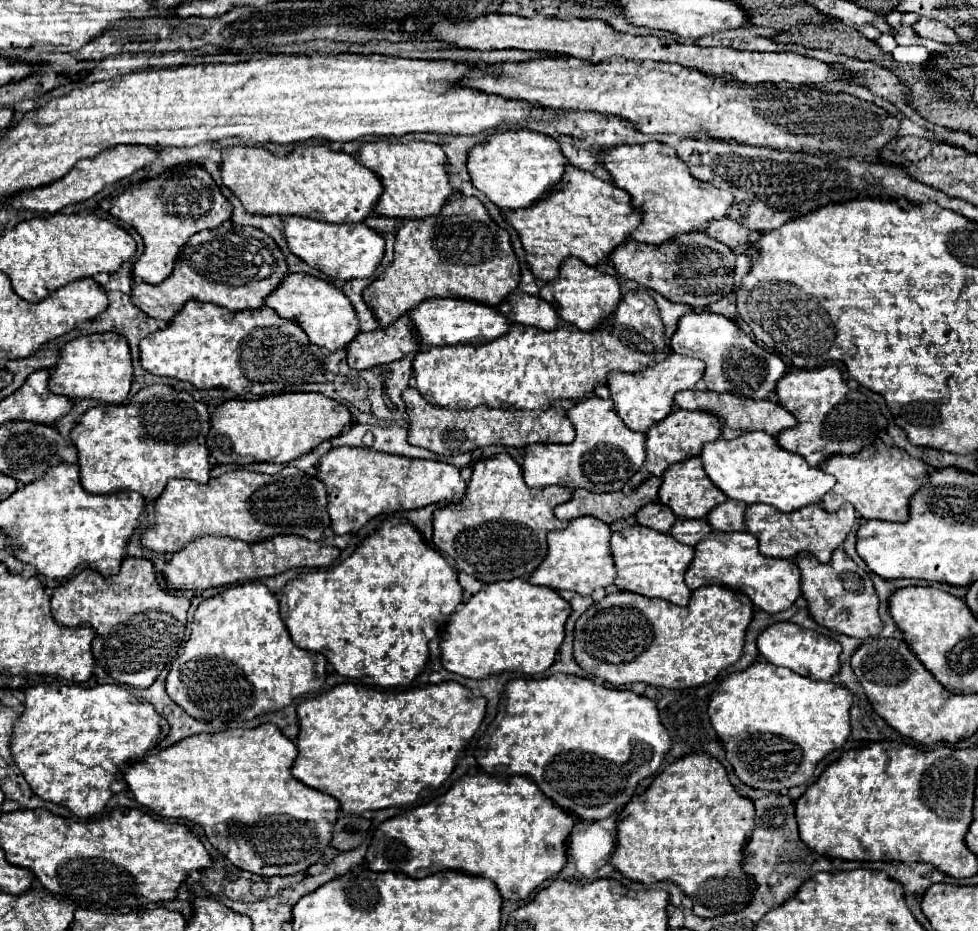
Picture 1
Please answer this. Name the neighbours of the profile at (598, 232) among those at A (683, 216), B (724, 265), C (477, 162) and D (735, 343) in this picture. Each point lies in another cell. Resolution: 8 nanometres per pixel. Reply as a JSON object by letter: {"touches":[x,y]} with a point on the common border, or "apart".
{"A":{"touches":[632,205]},"B":{"touches":[617,247]},"C":{"touches":[540,199]},"D":"apart"}

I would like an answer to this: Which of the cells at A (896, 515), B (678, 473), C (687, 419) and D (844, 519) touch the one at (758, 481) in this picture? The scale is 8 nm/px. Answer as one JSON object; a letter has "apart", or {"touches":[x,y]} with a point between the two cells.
{"A":{"touches":[834,484]},"B":{"touches":[710,478]},"C":{"touches":[707,443]},"D":{"touches":[781,511]}}

